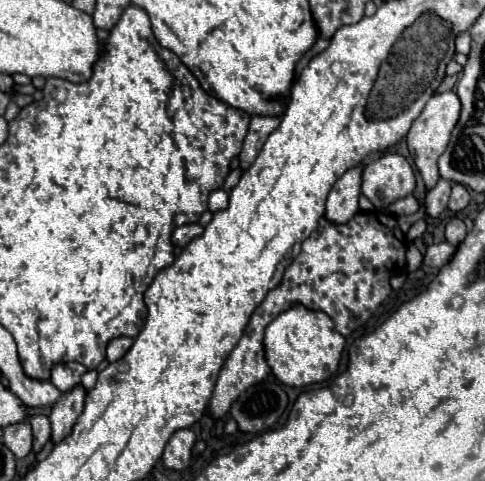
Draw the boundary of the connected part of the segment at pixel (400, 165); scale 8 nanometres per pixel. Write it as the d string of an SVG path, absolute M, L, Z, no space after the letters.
M384 154L362 170L362 194L378 208L412 194L414 186L414 170L400 154Z

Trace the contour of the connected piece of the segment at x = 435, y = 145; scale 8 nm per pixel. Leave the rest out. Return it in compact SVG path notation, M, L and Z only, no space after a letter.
M442 92L442 94L434 94L426 108L422 110L422 114L416 118L416 122L412 124L410 132L408 132L408 150L414 158L414 164L426 184L426 188L432 188L438 182L438 158L440 154L446 150L448 142L450 142L450 132L456 126L460 116L460 100L456 98L454 92Z

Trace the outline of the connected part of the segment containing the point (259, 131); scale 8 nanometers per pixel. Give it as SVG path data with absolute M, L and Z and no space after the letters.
M252 116L246 140L244 140L244 148L240 152L240 166L242 170L246 170L258 156L258 150L264 146L266 138L276 130L276 126L280 124L280 116Z

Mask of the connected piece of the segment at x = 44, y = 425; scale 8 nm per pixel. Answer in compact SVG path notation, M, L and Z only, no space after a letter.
M34 416L30 420L32 430L34 430L34 452L40 452L44 448L44 444L50 440L50 422L46 416Z

